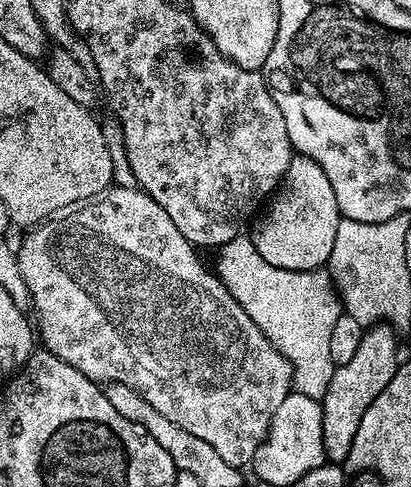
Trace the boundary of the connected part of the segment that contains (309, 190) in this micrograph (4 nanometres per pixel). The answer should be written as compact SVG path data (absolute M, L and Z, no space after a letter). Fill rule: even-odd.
M295 154L289 162L289 170L285 170L282 182L254 221L255 229L250 229L249 235L257 254L261 254L269 266L277 266L281 270L313 270L324 267L329 254L333 254L333 241L337 238L340 219L337 198L333 195L333 186L329 186L329 178L325 178L325 170L321 170L313 158Z

